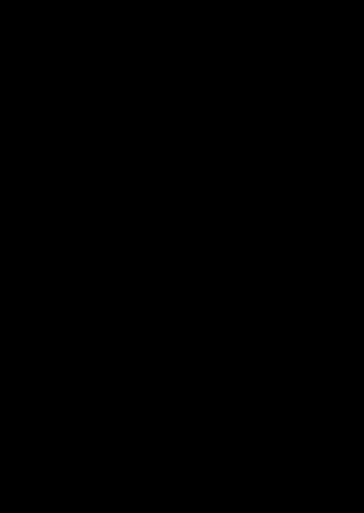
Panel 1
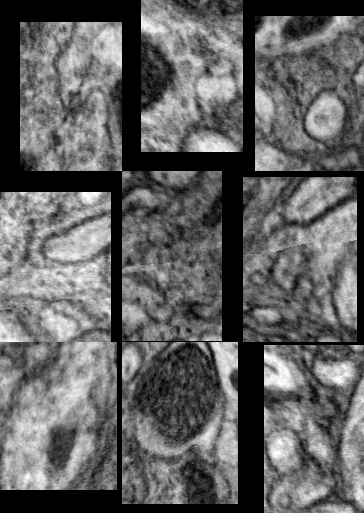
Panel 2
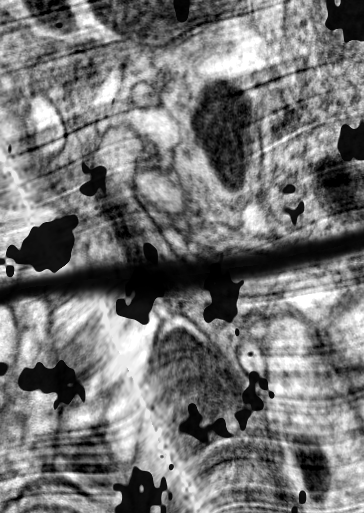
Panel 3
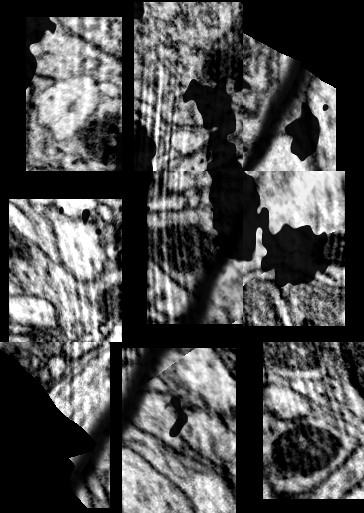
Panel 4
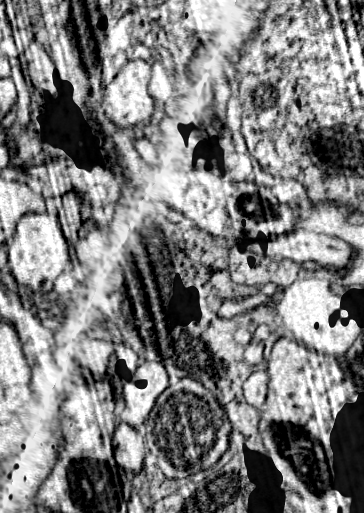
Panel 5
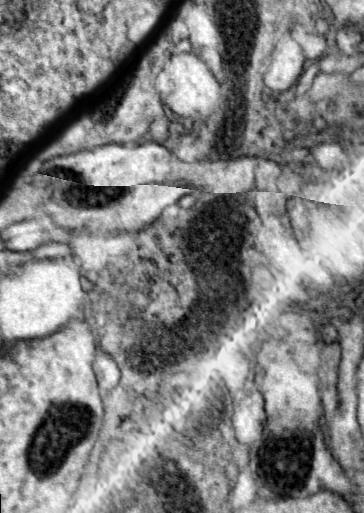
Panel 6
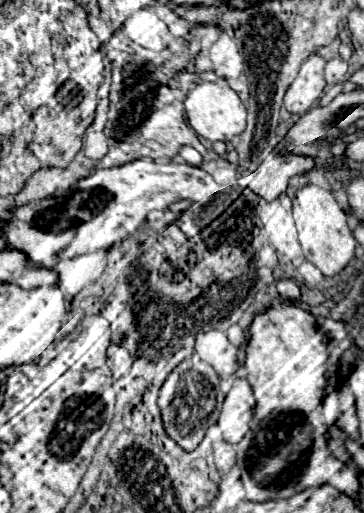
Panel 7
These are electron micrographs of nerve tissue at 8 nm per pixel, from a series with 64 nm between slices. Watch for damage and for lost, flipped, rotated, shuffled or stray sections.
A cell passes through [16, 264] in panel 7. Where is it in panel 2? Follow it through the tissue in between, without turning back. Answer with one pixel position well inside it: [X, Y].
[79, 245]

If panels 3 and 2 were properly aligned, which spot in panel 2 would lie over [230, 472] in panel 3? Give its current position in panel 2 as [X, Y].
[150, 471]

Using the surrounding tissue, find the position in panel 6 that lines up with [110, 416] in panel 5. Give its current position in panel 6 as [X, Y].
[269, 396]

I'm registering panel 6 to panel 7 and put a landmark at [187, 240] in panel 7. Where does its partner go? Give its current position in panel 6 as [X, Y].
[168, 260]

